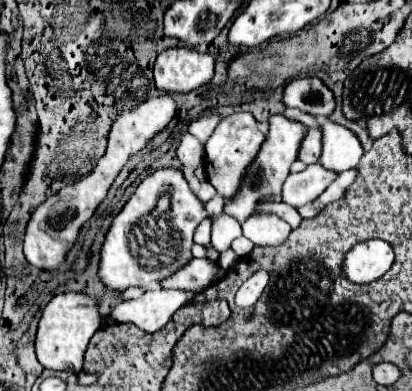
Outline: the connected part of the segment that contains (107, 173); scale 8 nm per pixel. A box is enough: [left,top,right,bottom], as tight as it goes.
[25,96,177,270]

